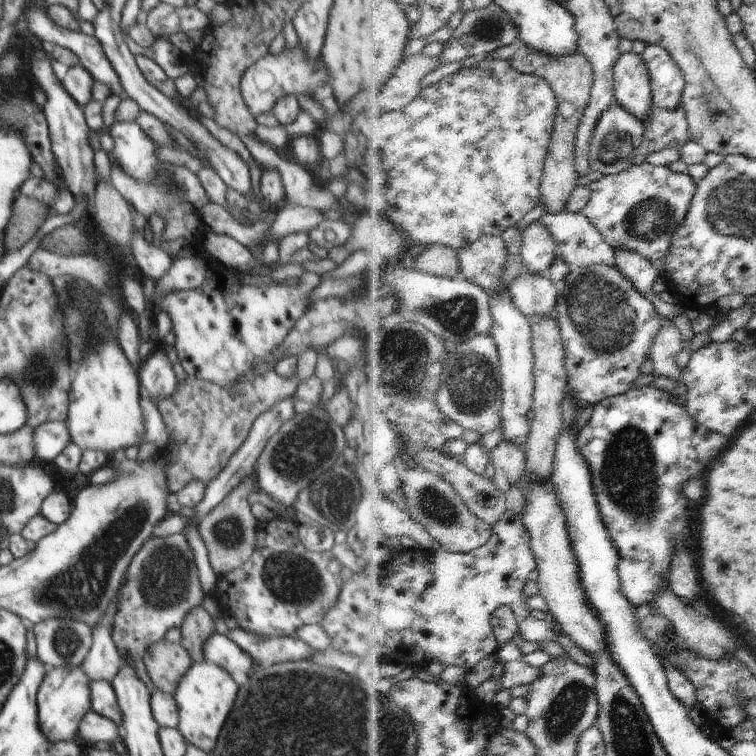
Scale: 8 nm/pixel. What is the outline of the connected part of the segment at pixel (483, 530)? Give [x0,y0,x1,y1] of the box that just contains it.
[404,468,493,553]

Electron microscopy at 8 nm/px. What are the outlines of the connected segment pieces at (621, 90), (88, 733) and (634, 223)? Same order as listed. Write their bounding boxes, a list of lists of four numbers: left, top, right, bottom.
[[615,51,653,125],[78,709,122,746],[583,161,699,280]]

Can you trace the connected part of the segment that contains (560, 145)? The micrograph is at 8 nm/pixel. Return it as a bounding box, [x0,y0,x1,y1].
[512,44,595,213]

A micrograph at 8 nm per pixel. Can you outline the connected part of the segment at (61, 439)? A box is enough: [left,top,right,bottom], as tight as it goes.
[33,421,71,462]

